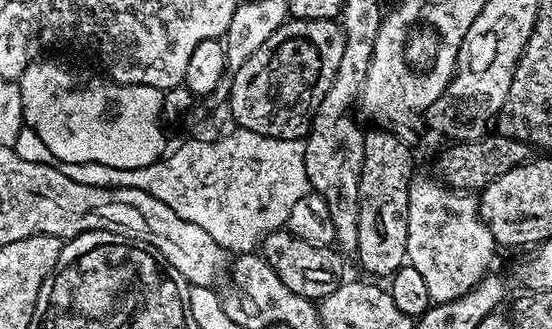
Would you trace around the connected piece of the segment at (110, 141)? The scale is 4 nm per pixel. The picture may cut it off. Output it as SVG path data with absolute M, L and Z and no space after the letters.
M46 59L30 64L17 83L23 96L25 127L38 135L55 161L100 162L100 166L132 170L163 159L167 151L160 123L163 89L116 84Z

